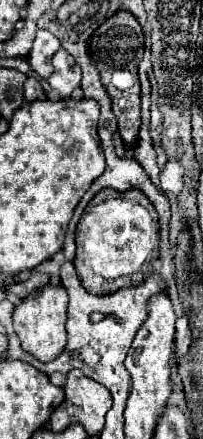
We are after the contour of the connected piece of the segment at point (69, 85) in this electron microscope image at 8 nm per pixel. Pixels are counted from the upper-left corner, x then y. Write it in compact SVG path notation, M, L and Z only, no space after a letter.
M59 49L53 57L53 75L47 79L47 83L51 85L51 89L55 89L63 99L71 95L71 91L75 87L79 87L81 83L81 69L77 65L77 61L65 51Z

